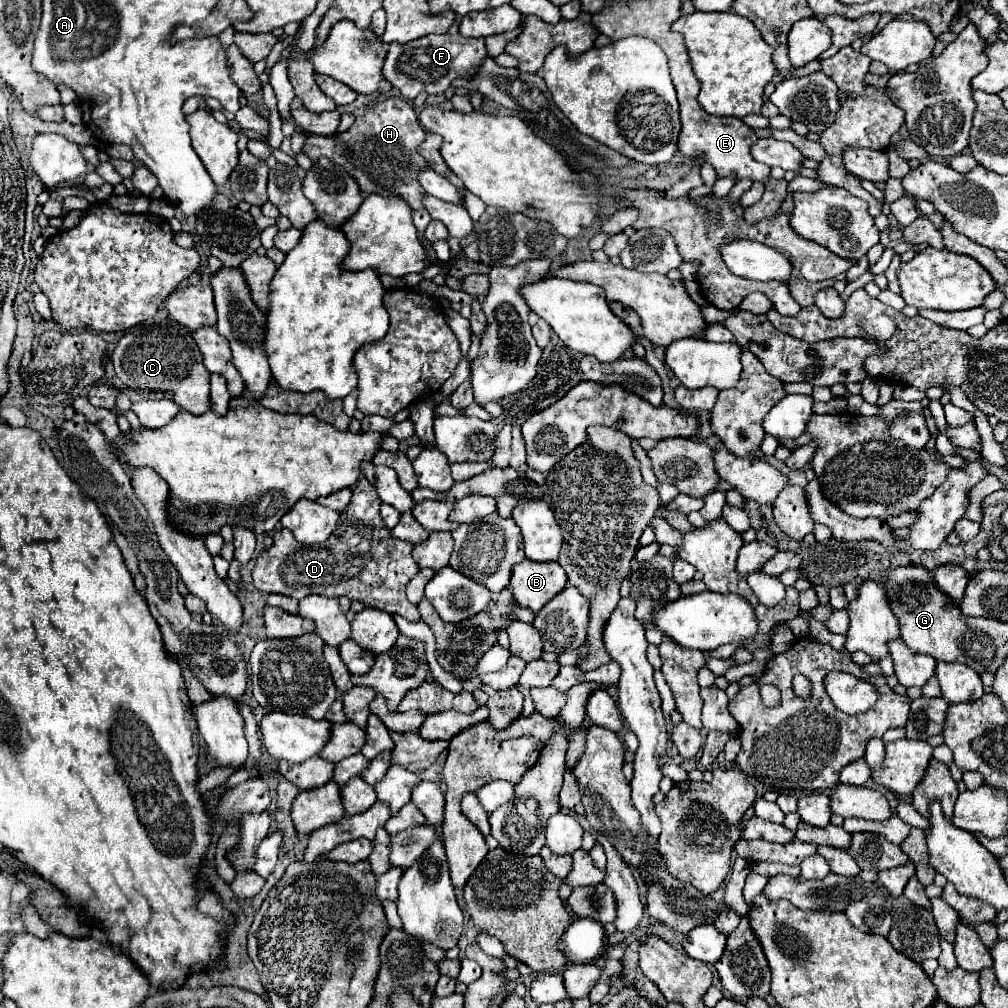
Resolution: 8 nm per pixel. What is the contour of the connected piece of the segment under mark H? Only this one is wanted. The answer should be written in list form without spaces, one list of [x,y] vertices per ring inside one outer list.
[[[387,98],[371,106],[363,116],[357,116],[353,126],[337,136],[309,136],[303,152],[315,162],[321,156],[341,164],[351,176],[355,176],[363,194],[381,194],[385,198],[401,198],[411,208],[423,208],[421,198],[425,190],[417,182],[417,174],[427,166],[425,158],[417,152],[425,130],[421,128],[417,114],[403,98]]]

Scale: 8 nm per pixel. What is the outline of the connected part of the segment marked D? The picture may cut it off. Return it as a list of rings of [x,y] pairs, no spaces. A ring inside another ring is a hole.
[[[359,478],[353,488],[349,506],[339,514],[339,526],[321,544],[299,544],[293,534],[279,528],[273,534],[271,548],[263,550],[253,568],[253,584],[261,592],[285,594],[295,600],[303,600],[309,594],[323,594],[329,598],[347,596],[359,600],[367,608],[377,608],[389,616],[403,616],[405,620],[419,622],[419,610],[407,602],[405,586],[419,572],[417,562],[411,558],[413,544],[395,540],[385,532],[391,532],[379,516],[381,500],[375,486],[367,478]]]

